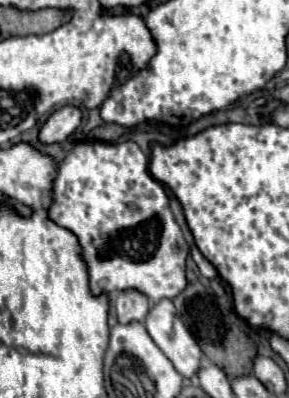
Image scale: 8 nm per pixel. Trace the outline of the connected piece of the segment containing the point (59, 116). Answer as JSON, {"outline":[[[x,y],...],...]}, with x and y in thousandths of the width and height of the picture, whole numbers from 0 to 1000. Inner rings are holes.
{"outline":[[[218,269],[211,279],[190,279],[156,314],[135,329],[135,349],[149,359],[197,359],[225,354],[280,309],[287,284],[273,269]]]}

